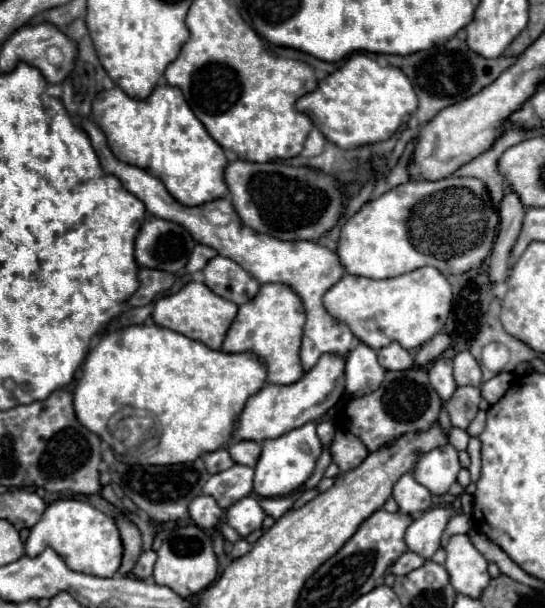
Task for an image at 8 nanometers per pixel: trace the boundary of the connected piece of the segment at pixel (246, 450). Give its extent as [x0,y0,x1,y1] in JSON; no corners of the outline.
[227,441,261,467]

